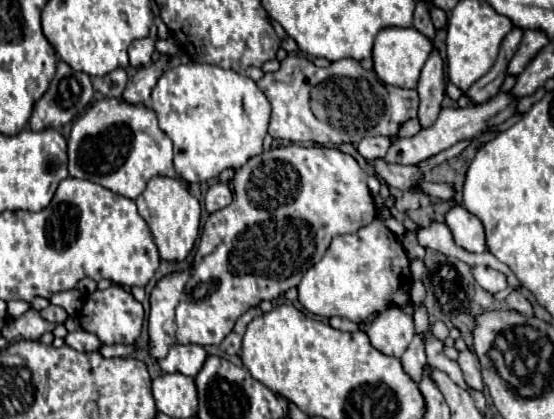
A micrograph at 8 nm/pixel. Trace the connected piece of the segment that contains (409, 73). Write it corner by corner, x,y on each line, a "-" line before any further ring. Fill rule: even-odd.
385,28
377,34
375,46
373,46
373,62
377,76
399,88
415,88
419,82
419,74
423,64
427,62
429,54
433,52
433,42
417,32
415,28

